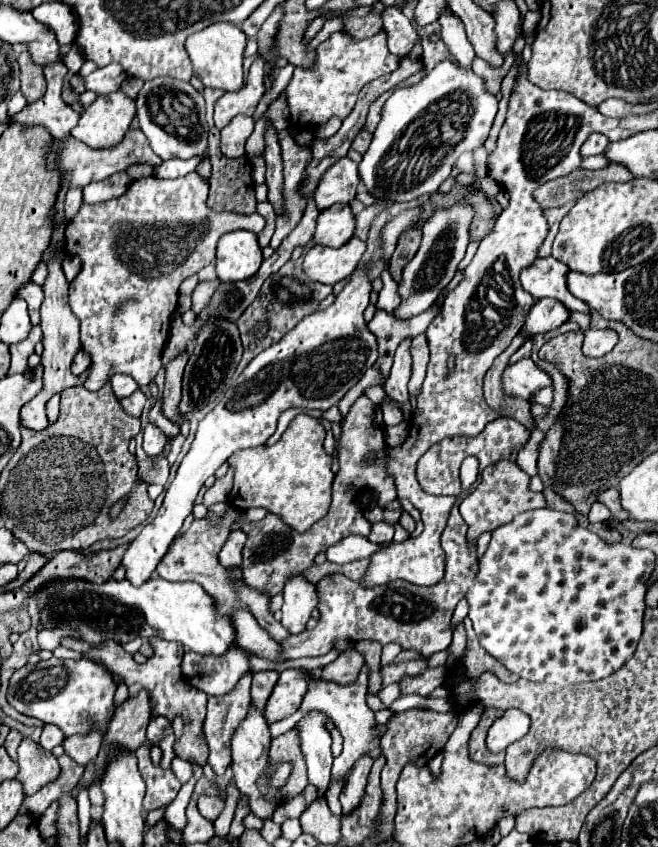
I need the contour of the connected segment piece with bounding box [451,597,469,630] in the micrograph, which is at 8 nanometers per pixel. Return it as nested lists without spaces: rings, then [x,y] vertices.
[[[464,597],[456,606],[454,614],[452,616],[452,630],[455,626],[463,621],[463,619],[468,615],[469,605]]]

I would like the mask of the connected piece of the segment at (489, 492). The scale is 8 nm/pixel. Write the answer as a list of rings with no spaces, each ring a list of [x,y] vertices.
[[[500,460],[484,470],[482,484],[461,502],[459,511],[468,525],[467,538],[477,541],[480,534],[492,532],[494,528],[512,522],[516,514],[544,506],[546,506],[544,494],[530,490],[530,476],[522,472],[516,462]]]

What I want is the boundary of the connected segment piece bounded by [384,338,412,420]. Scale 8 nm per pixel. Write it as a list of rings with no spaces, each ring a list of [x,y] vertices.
[[[410,338],[404,340],[398,350],[396,350],[396,356],[394,356],[394,366],[392,366],[392,372],[384,384],[384,390],[386,394],[396,400],[402,408],[402,414],[404,414],[404,420],[410,418],[412,414],[412,406],[410,406],[410,394],[408,394],[408,382],[410,382],[410,376],[412,376],[412,358],[410,358]]]

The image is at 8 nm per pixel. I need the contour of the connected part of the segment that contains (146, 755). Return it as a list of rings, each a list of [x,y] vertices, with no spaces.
[[[150,744],[138,748],[138,770],[142,772],[142,778],[146,782],[146,798],[143,800],[144,812],[150,812],[162,806],[168,806],[178,790],[180,790],[180,780],[174,776],[172,770],[164,770],[160,766],[154,766],[150,760]]]

